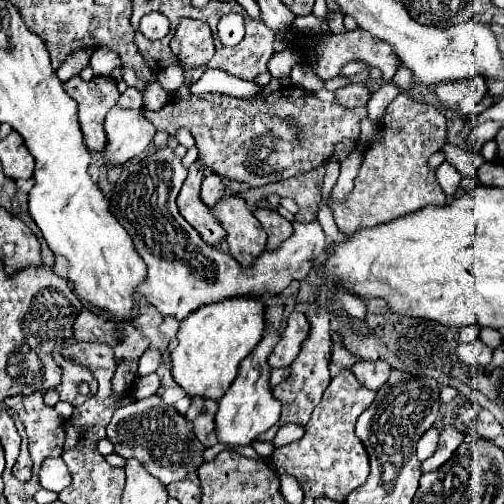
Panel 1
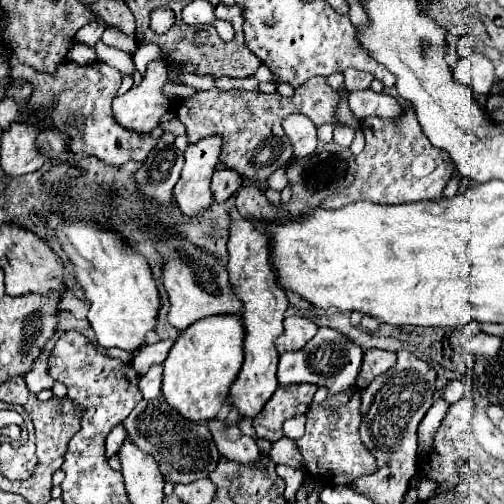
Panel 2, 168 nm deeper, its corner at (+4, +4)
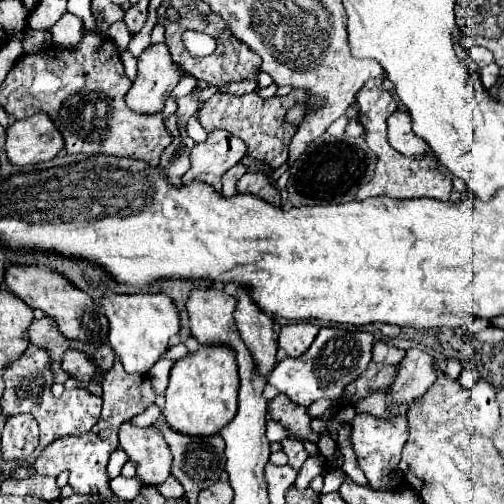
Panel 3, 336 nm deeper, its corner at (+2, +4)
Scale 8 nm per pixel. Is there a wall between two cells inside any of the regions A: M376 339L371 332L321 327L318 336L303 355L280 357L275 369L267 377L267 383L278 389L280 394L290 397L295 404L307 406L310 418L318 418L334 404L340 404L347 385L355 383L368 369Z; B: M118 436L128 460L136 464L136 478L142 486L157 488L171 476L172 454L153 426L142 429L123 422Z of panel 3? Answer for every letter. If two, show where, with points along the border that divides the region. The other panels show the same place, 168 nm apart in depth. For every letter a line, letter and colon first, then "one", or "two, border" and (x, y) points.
A: two, border (335, 403), (329, 399), (318, 399), (307, 406)
B: one

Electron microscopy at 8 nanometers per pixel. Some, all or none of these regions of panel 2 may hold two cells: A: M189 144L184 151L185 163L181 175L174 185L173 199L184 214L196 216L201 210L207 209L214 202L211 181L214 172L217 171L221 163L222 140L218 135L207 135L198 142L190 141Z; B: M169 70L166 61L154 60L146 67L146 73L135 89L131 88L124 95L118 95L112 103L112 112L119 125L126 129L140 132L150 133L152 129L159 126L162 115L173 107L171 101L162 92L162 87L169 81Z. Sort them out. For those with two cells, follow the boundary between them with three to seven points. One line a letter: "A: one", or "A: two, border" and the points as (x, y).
A: one
B: one

